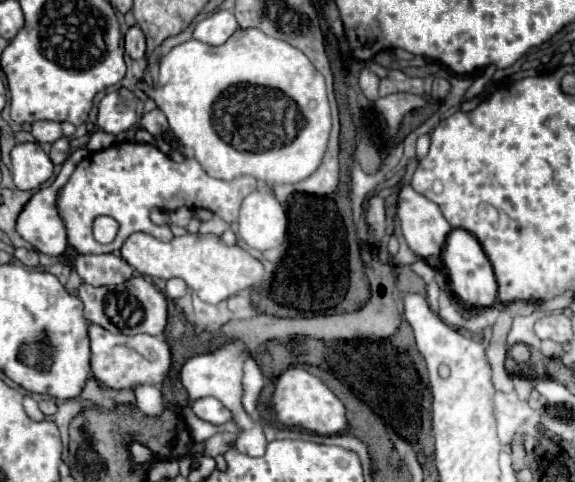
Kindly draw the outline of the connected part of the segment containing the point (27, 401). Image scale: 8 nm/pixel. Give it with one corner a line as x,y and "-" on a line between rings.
30,394
24,396
24,410
32,420
44,420
44,414
38,408
38,400
34,396
30,396

